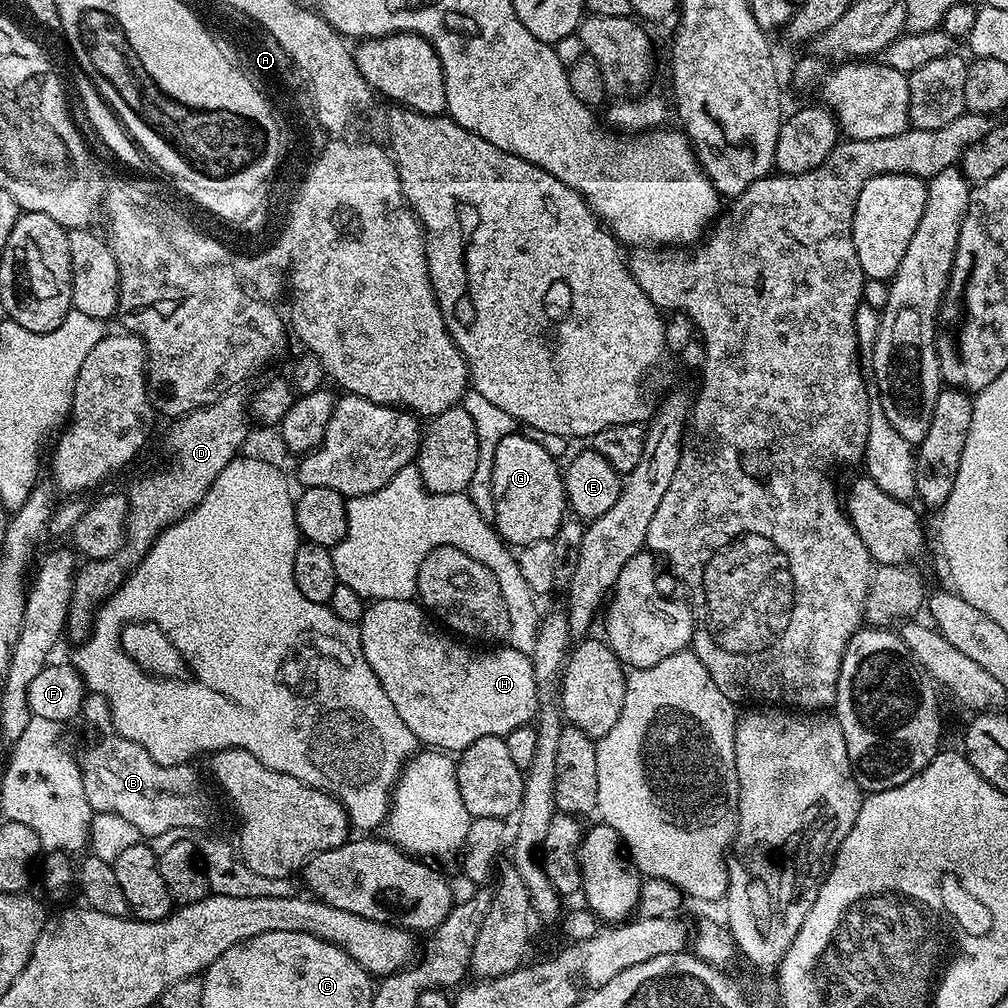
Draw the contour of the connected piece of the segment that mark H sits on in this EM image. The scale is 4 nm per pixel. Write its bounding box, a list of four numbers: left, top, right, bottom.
[358,599,540,754]

